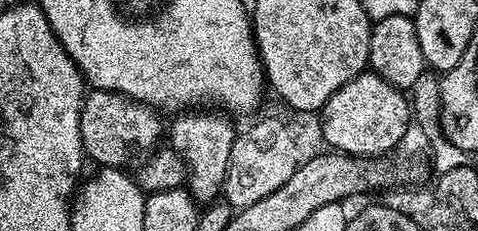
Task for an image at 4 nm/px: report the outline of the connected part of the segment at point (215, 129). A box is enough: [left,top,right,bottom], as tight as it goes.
[167,109,238,204]

